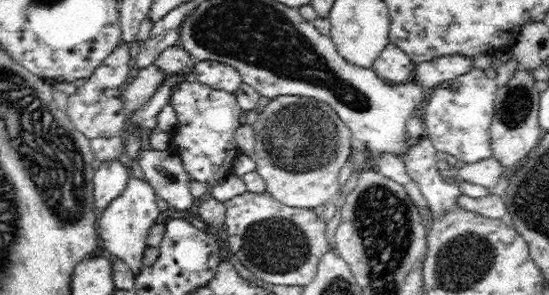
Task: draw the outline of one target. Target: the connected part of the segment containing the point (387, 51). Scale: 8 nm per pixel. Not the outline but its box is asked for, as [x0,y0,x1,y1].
[372,44,416,84]

